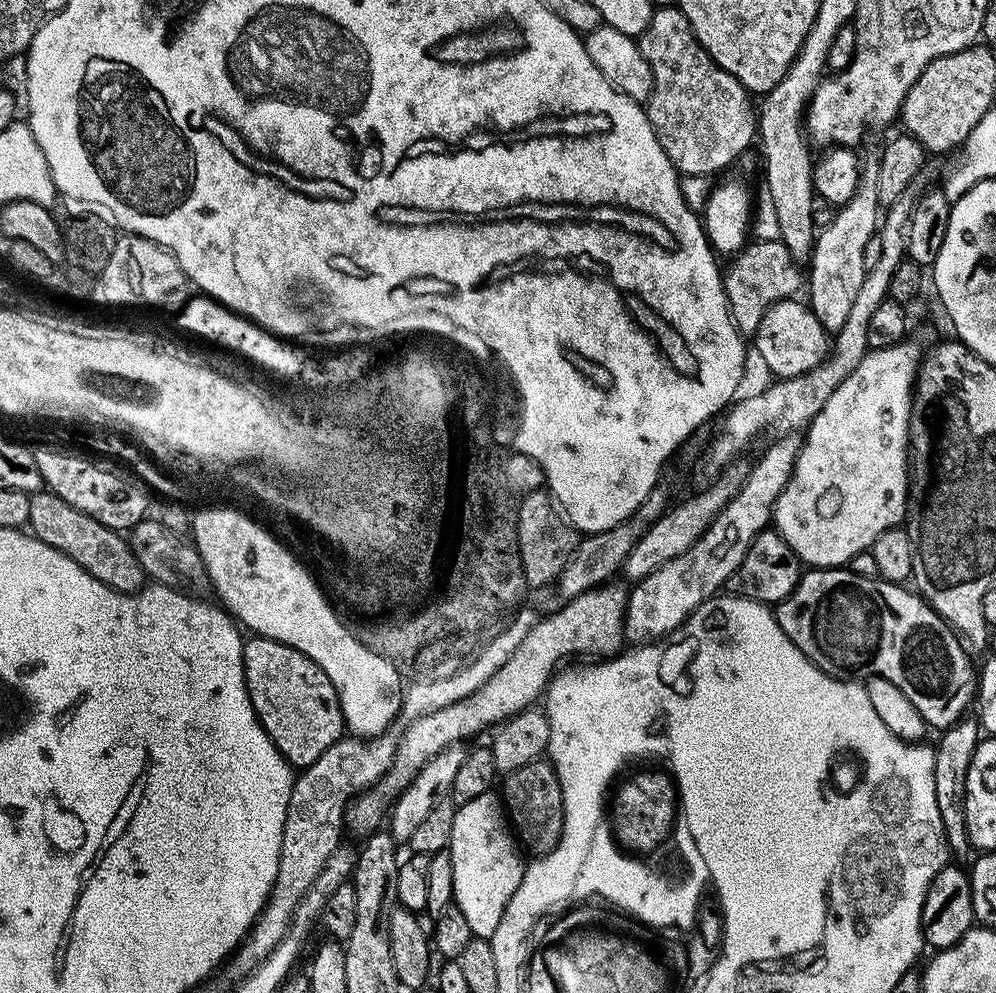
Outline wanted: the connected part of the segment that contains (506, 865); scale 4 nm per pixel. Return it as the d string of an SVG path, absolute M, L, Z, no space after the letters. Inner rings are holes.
M495 791L481 794L474 798L474 802L457 807L450 849L453 860L452 899L458 910L462 910L473 937L490 938L494 930L498 930L502 910L506 910L506 902L514 898L514 890L518 890L526 867L521 845L510 827L501 797Z

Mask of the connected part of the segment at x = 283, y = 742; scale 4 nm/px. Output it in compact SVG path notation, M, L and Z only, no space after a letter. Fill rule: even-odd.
M253 635L244 640L244 681L260 724L293 769L308 768L345 735L336 687L306 654L277 640Z

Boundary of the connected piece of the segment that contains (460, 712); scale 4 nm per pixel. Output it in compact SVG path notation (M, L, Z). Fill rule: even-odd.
M605 582L586 590L572 600L561 603L561 608L550 613L545 620L544 617L537 619L526 638L522 638L518 650L510 654L506 666L502 666L502 670L498 670L494 678L487 680L465 700L434 710L409 724L394 754L394 762L388 773L380 779L379 785L359 793L349 803L344 814L347 831L352 831L359 838L371 836L383 825L380 824L383 820L385 823L390 812L390 798L405 792L420 768L426 766L426 762L433 760L451 744L468 742L471 736L478 735L483 728L499 726L509 716L516 716L524 708L533 707L545 695L554 673L560 668L560 660L571 652L577 652L580 656L596 656L592 658L611 658L617 655L626 642L624 613L628 607L629 589L623 583L616 583Z

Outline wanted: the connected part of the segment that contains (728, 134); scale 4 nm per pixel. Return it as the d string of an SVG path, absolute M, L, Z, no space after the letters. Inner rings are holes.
M657 7L638 43L652 71L652 92L646 101L648 121L677 173L687 177L720 172L751 144L753 147L758 136L753 97L734 74L722 70L706 54L680 8Z

